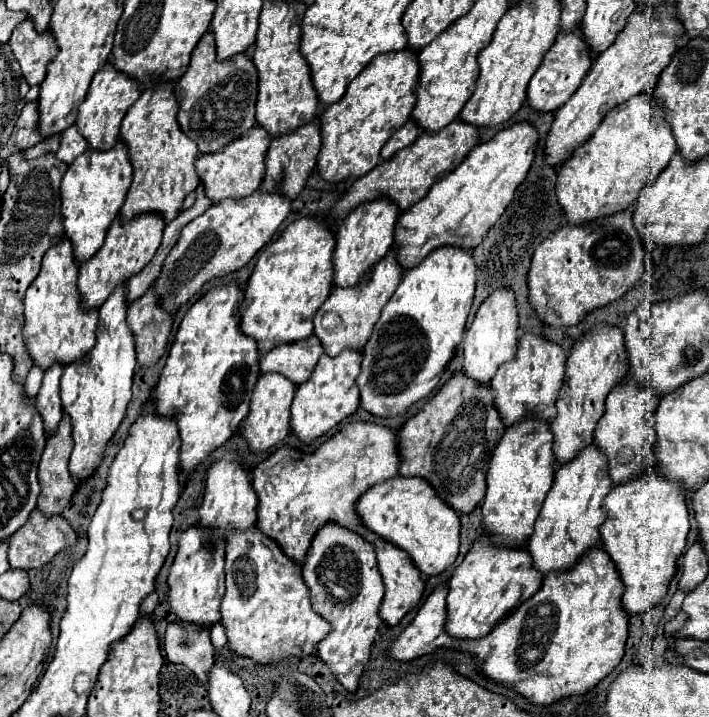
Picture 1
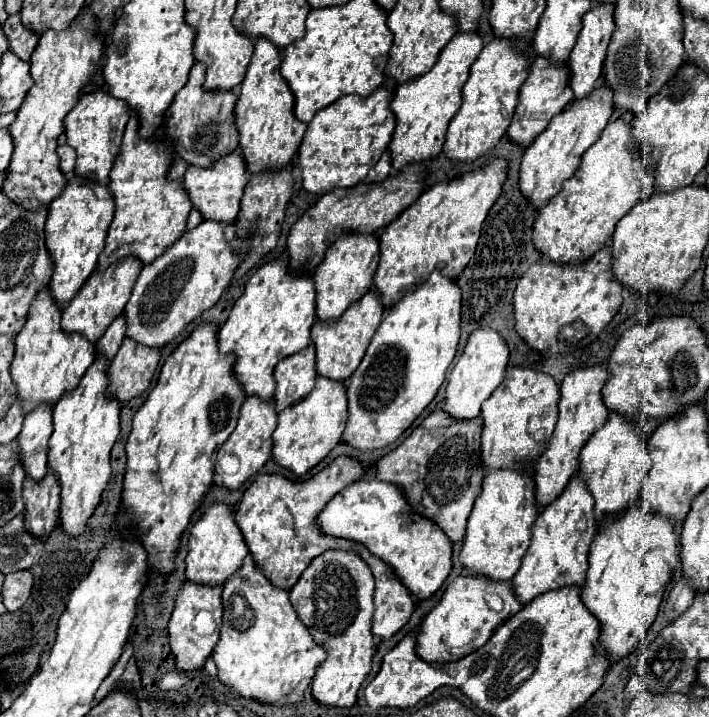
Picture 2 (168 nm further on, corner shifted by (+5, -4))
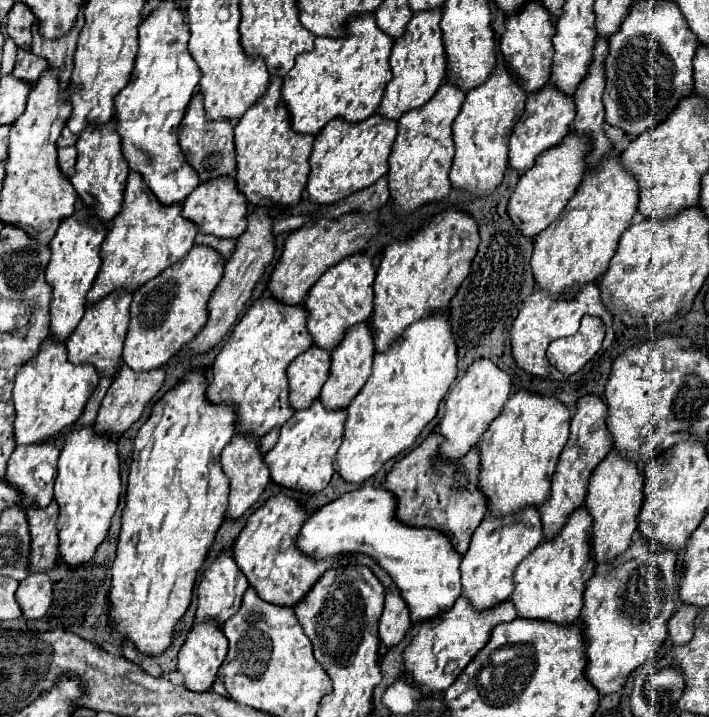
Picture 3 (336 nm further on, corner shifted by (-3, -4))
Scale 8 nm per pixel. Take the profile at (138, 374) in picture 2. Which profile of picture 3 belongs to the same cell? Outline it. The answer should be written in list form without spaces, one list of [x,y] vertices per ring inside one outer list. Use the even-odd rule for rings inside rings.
[[[123,365],[121,371],[117,373],[113,385],[109,387],[103,403],[101,403],[101,409],[99,409],[99,415],[97,415],[97,421],[95,421],[95,431],[105,431],[109,435],[125,433],[141,417],[145,405],[161,389],[163,381],[165,381],[165,371],[161,367],[143,373],[143,371],[131,371],[131,367]]]

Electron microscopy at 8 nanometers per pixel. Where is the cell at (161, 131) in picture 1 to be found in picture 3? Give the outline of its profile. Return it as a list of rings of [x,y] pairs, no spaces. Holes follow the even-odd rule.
[[[129,171],[123,207],[113,217],[113,227],[109,227],[109,235],[101,245],[103,263],[93,287],[87,293],[87,305],[103,299],[119,287],[135,291],[189,253],[197,235],[197,227],[181,215],[181,209],[181,203],[163,205],[145,185],[143,177],[137,171]]]

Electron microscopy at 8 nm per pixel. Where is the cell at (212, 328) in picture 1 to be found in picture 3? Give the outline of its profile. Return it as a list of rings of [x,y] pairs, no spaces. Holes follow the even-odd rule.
[[[205,369],[187,371],[185,377],[153,405],[149,419],[141,425],[135,437],[117,557],[111,571],[113,583],[109,593],[109,617],[113,627],[127,635],[127,639],[131,639],[145,655],[163,653],[171,645],[175,623],[191,603],[197,571],[201,569],[215,531],[227,511],[229,479],[223,475],[219,457],[235,433],[237,407],[229,403],[213,405],[207,399],[207,387],[209,379]]]

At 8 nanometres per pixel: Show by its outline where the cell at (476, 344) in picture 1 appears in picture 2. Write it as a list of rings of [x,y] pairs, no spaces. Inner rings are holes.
[[[473,331],[459,361],[455,363],[445,389],[443,411],[453,419],[475,419],[481,413],[481,403],[503,383],[509,351],[495,331]]]

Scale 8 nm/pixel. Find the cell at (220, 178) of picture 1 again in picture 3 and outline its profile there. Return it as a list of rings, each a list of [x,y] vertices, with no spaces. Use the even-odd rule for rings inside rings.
[[[231,175],[199,183],[195,191],[187,195],[187,199],[183,201],[183,217],[195,221],[199,231],[211,233],[215,237],[237,239],[247,227],[247,211],[249,211],[249,203],[245,195],[239,191],[235,177]]]

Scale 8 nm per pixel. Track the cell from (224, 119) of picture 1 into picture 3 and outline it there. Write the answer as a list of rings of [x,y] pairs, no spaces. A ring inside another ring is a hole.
[[[195,93],[193,99],[189,101],[185,117],[179,125],[179,145],[191,167],[199,173],[201,181],[209,181],[219,175],[231,175],[235,171],[237,161],[235,161],[233,125],[227,123],[227,119],[217,119],[215,123],[211,123],[211,119],[203,115],[203,101],[199,99],[199,93]]]

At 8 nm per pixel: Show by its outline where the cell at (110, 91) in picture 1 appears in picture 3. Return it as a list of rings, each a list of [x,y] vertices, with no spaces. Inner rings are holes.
[[[111,119],[109,123],[89,123],[83,133],[79,135],[77,143],[77,165],[75,165],[75,175],[71,177],[71,183],[83,203],[97,215],[101,217],[103,223],[109,223],[121,209],[123,203],[123,191],[127,183],[127,173],[129,173],[129,163],[123,155],[121,149],[121,137],[117,133],[117,119]]]

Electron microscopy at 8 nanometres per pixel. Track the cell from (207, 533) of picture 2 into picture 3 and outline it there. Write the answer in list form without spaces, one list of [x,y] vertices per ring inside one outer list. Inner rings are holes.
[[[223,549],[203,571],[203,579],[197,587],[197,619],[215,619],[223,625],[237,611],[247,587],[247,577],[239,571],[233,549]]]

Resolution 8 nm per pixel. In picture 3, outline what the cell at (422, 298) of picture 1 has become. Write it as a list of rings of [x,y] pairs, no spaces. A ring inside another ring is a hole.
[[[449,309],[425,315],[423,319],[405,327],[403,335],[399,335],[399,339],[395,339],[395,343],[391,343],[387,351],[375,355],[371,377],[347,407],[349,413],[345,423],[347,431],[343,435],[343,443],[335,457],[335,469],[339,471],[339,475],[345,481],[361,483],[371,475],[375,475],[387,459],[409,449],[417,441],[423,427],[437,415],[437,407],[447,395],[455,377],[457,377],[457,347],[451,331]]]

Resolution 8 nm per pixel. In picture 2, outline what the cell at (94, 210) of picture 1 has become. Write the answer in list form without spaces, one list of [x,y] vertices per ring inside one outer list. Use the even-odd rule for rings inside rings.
[[[71,177],[63,195],[49,205],[49,213],[45,221],[47,251],[53,259],[53,275],[49,281],[49,289],[59,309],[65,309],[71,303],[75,293],[95,271],[97,257],[105,247],[105,237],[113,211],[115,211],[115,203],[111,203],[109,187],[79,177]]]

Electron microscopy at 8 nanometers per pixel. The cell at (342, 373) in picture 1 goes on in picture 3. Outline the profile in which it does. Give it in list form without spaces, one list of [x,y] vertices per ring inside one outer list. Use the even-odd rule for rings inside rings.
[[[319,399],[309,409],[295,411],[295,415],[281,427],[277,445],[267,451],[265,463],[271,469],[271,479],[283,487],[301,489],[301,491],[321,491],[331,475],[337,449],[341,447],[341,437],[347,421],[345,409],[325,409]]]

